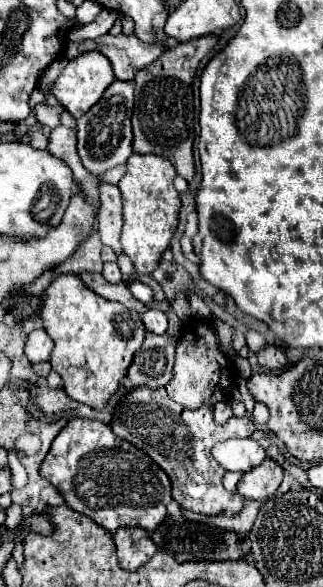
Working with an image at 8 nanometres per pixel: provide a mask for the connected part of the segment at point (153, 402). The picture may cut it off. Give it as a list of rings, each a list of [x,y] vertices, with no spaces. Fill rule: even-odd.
[[[139,387],[117,405],[109,425],[117,437],[127,439],[135,447],[149,453],[149,457],[171,477],[173,499],[183,509],[217,515],[237,513],[243,507],[243,497],[225,491],[221,483],[225,471],[211,455],[211,449],[215,443],[227,441],[231,437],[251,437],[255,431],[251,417],[233,417],[225,425],[217,425],[213,421],[213,407],[199,407],[189,411],[171,401],[165,389]]]

